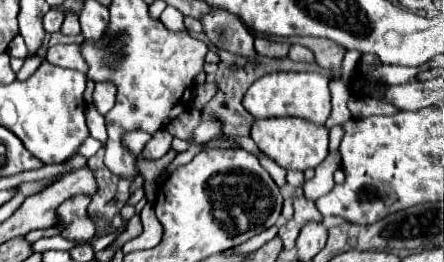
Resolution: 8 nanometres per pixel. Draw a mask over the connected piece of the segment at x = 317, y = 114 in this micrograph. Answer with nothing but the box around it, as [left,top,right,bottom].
[242,73,330,125]

